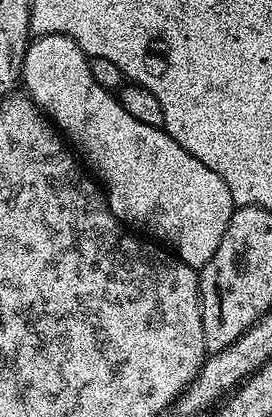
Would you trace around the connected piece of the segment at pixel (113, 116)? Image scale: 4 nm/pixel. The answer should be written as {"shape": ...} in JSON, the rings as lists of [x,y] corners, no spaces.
{"shape":[[[56,32],[30,39],[19,77],[24,95],[34,100],[83,160],[85,155],[84,163],[99,181],[111,214],[115,214],[117,220],[133,230],[146,228],[150,237],[172,249],[180,260],[187,262],[187,266],[201,269],[211,262],[211,254],[219,250],[219,242],[223,242],[223,230],[227,230],[231,222],[235,205],[231,190],[227,190],[227,182],[223,182],[215,170],[207,170],[199,158],[187,154],[187,150],[183,150],[183,146],[179,146],[179,142],[175,142],[175,138],[171,138],[164,127],[147,126],[131,118],[131,114],[123,110],[120,99],[110,89],[99,86],[95,78],[91,78],[89,61],[90,57],[69,36],[61,36]]]}

